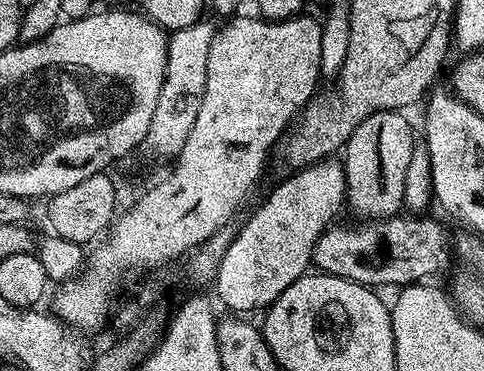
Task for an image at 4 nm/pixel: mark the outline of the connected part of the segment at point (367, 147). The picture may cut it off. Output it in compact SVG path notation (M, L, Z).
M400 111L369 115L344 145L345 198L358 220L390 219L405 206L404 181L415 146L413 127L405 117Z

